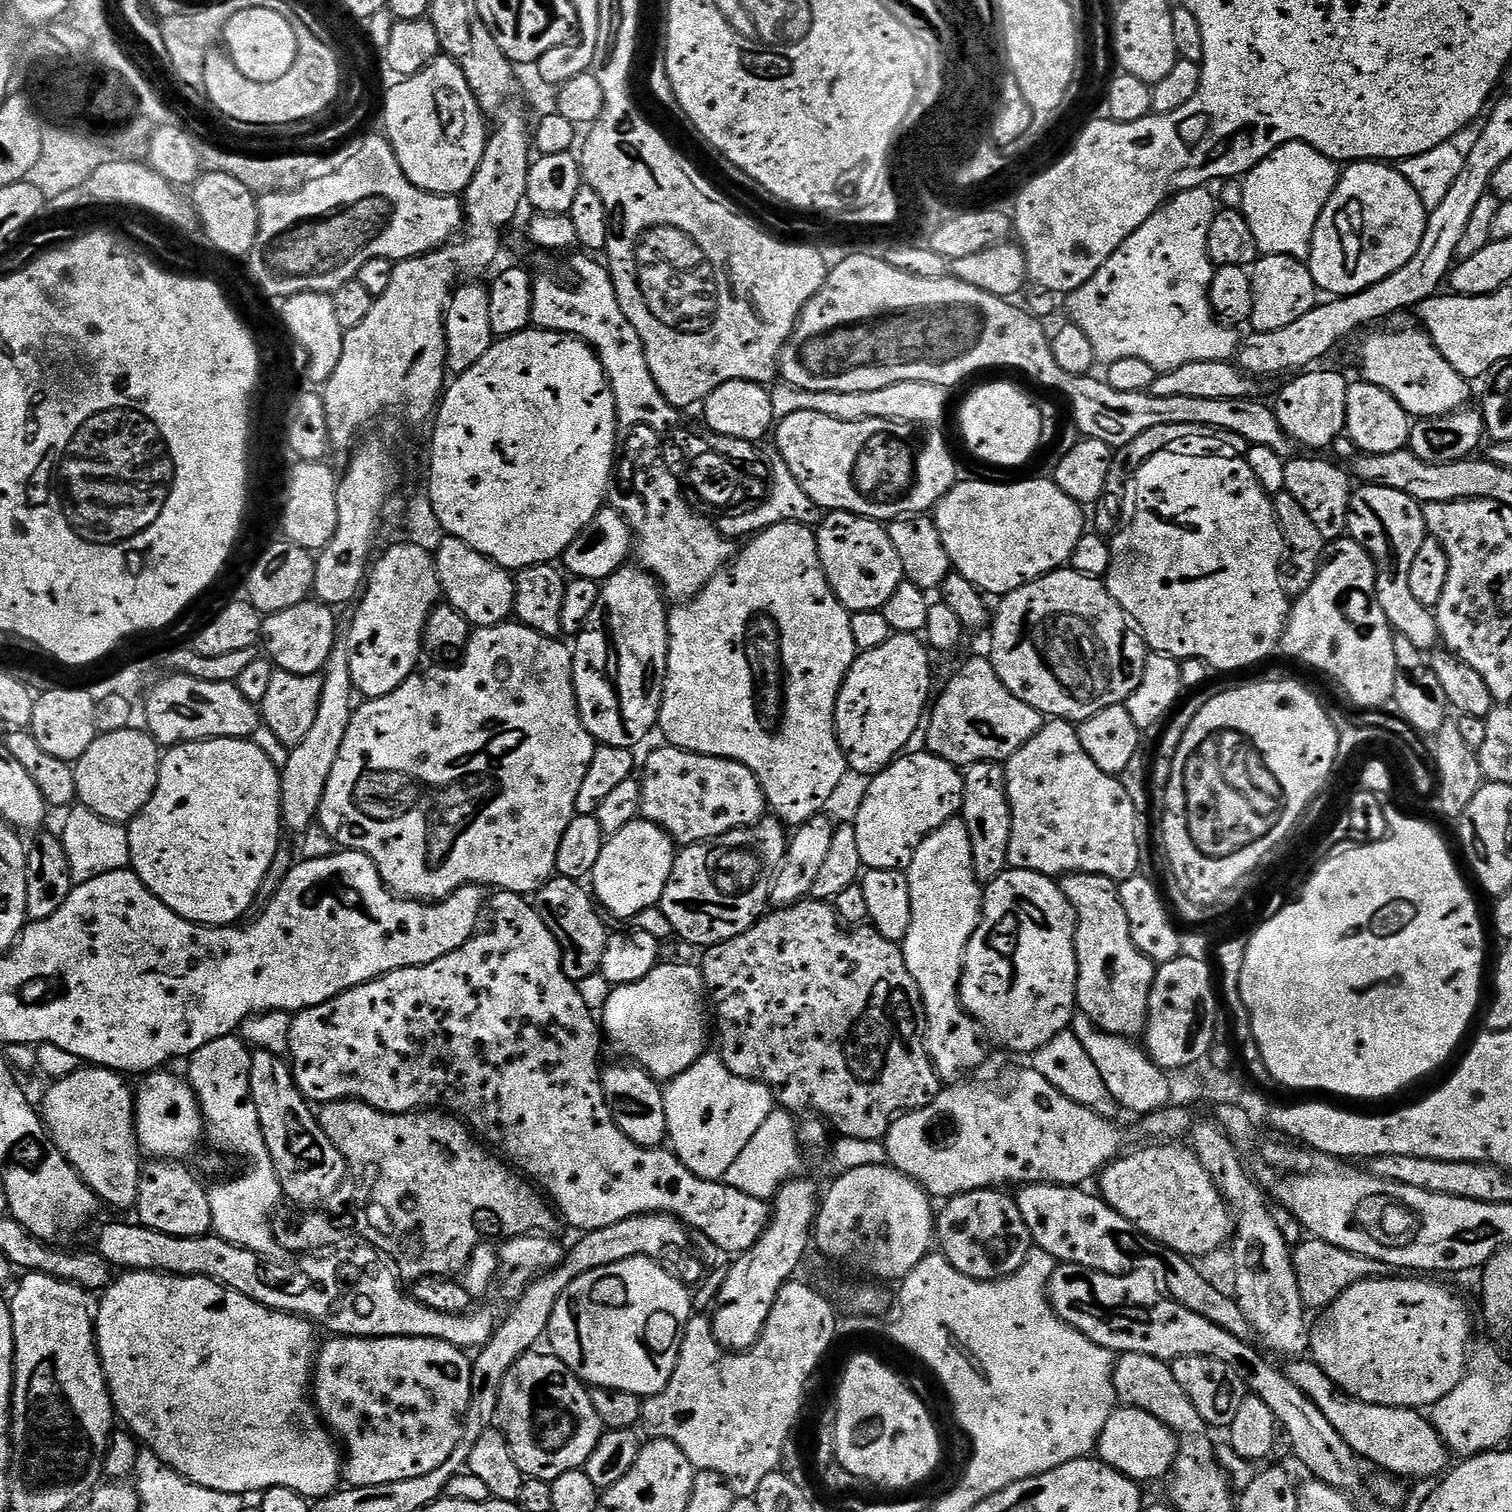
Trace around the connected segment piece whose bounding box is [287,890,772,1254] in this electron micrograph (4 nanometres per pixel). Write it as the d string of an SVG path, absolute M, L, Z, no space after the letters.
M497 891L489 895L486 900L488 929L485 932L484 929L477 931L476 935L458 950L429 964L417 968L403 968L380 976L377 980L371 980L369 984L359 984L349 992L342 992L332 1000L327 1000L325 1004L295 1013L292 1018L287 1055L290 1057L292 1076L296 1080L298 1090L304 1095L305 1100L316 1106L329 1104L335 1100L360 1100L363 1104L374 1106L379 1112L389 1114L417 1110L447 1110L455 1114L461 1121L466 1122L467 1127L477 1137L483 1138L493 1149L501 1148L496 1150L503 1153L529 1181L535 1182L543 1189L547 1199L554 1205L555 1211L562 1217L563 1223L565 1220L570 1227L580 1228L581 1233L602 1230L602 1226L614 1226L614 1222L622 1222L626 1218L645 1212L664 1212L668 1216L677 1216L693 1233L701 1232L714 1247L721 1248L724 1252L739 1254L750 1250L750 1246L754 1246L754 1242L762 1238L768 1221L772 1219L769 1201L759 1200L750 1194L742 1194L742 1190L734 1190L734 1186L719 1180L698 1178L678 1159L675 1152L665 1150L663 1147L638 1146L633 1140L626 1138L626 1134L622 1134L622 1130L614 1122L604 1097L604 1087L600 1085L602 1032L598 1027L597 1017L596 1020L592 1017L583 994L576 989L579 987L570 978L566 978L562 970L560 944L554 938L554 934L546 930L546 922L542 922L535 907L524 900L527 899L519 892Z

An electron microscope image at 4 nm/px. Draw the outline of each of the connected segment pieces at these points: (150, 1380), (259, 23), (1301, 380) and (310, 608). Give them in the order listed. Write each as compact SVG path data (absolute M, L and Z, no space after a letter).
M121 1271L119 1275L111 1281L111 1284L103 1290L99 1297L100 1309L94 1312L94 1331L96 1333L96 1348L100 1352L100 1365L104 1367L104 1377L108 1379L108 1392L112 1395L112 1407L115 1415L125 1420L127 1431L136 1437L141 1445L147 1446L154 1454L158 1454L158 1458L162 1458L162 1462L166 1462L177 1472L182 1474L190 1482L194 1482L198 1486L206 1486L210 1490L218 1490L226 1494L249 1494L248 1492L257 1492L263 1494L269 1488L289 1488L294 1490L299 1496L307 1498L309 1501L315 1502L324 1499L325 1496L331 1496L337 1491L342 1484L342 1473L344 1471L344 1461L342 1459L342 1448L338 1443L337 1437L322 1423L313 1401L310 1399L310 1385L314 1375L314 1357L318 1351L318 1339L316 1340L317 1329L313 1327L307 1319L302 1316L292 1315L288 1312L279 1312L274 1309L267 1308L264 1305L256 1304L250 1297L240 1294L234 1289L226 1288L218 1281L210 1279L206 1276L175 1276L165 1275L162 1272L143 1272L143 1271Z
M266 9L242 10L230 17L223 29L222 44L225 44L226 54L238 72L250 78L250 82L265 86L278 82L278 78L282 78L282 74L294 66L298 50L298 42L289 22L274 10Z
M1308 370L1303 374L1296 374L1291 377L1292 380L1288 385L1285 386L1284 389L1280 392L1280 397L1277 398L1276 404L1274 403L1274 411L1276 413L1276 417L1278 418L1278 422L1282 426L1282 430L1288 435L1297 445L1305 444L1305 449L1308 450L1316 450L1312 448L1324 448L1327 449L1335 440L1336 436L1345 431L1346 425L1344 423L1344 415L1346 414L1346 394L1348 393L1348 385L1349 381L1347 379L1344 380L1344 376L1340 372L1312 372L1316 370Z
M309 598L298 606L290 606L290 610L267 613L260 625L262 648L264 644L265 650L268 651L265 652L267 659L271 660L273 665L281 672L289 672L299 676L315 676L323 673L324 668L328 665L330 654L336 645L336 637L338 635L336 616L332 612L335 611L329 605L322 604L315 598Z

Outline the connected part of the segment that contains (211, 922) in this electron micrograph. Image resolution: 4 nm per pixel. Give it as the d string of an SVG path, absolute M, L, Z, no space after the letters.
M214 738L213 740L195 740L189 744L171 745L160 757L158 780L154 786L152 797L142 811L127 821L126 829L129 838L129 858L131 871L138 874L138 878L162 901L174 914L178 914L191 924L205 926L232 926L247 914L253 907L262 878L266 870L274 862L275 852L278 850L282 835L282 821L280 818L280 772L275 764L258 745L252 744L251 739L235 740L234 738Z

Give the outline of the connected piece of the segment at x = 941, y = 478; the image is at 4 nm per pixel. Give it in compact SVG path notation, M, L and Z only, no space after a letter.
M799 412L779 421L774 428L775 451L790 466L790 474L798 478L798 486L821 510L849 512L868 520L891 522L900 516L928 514L958 482L956 460L936 426L905 424L903 420L866 418L846 422L826 414Z

